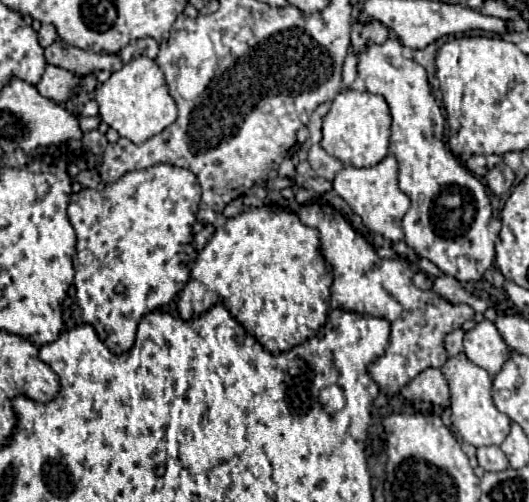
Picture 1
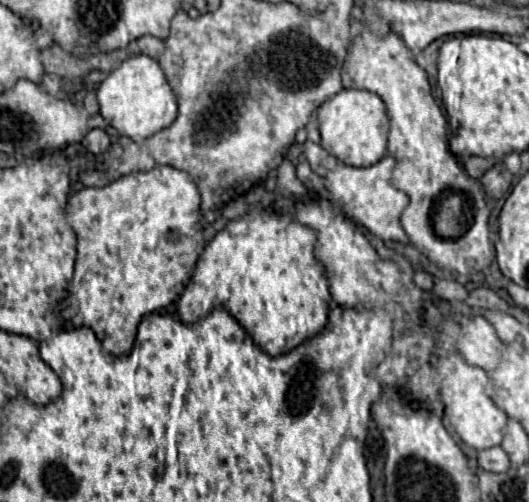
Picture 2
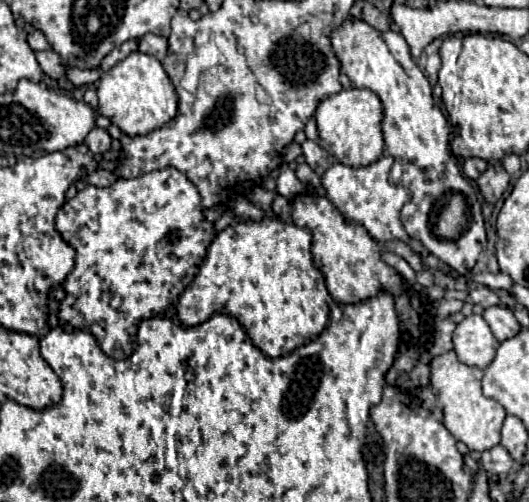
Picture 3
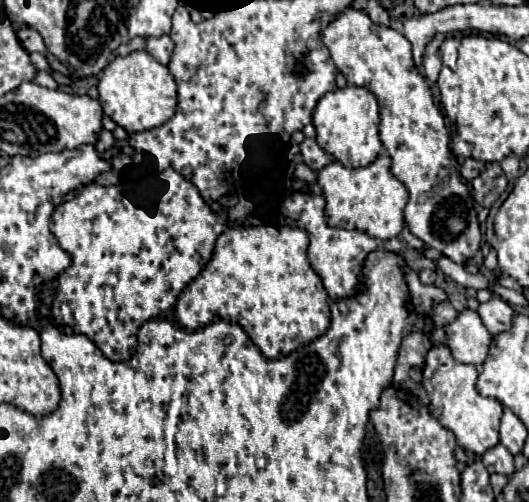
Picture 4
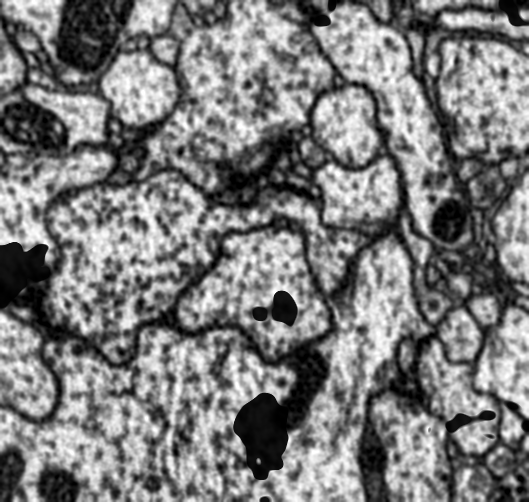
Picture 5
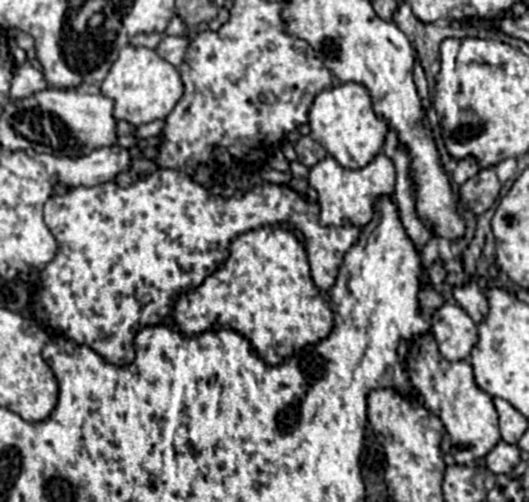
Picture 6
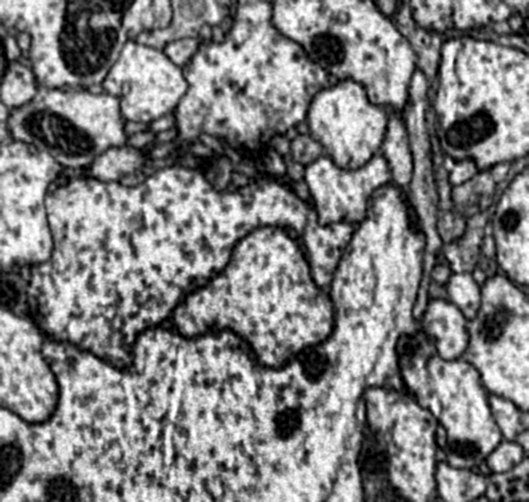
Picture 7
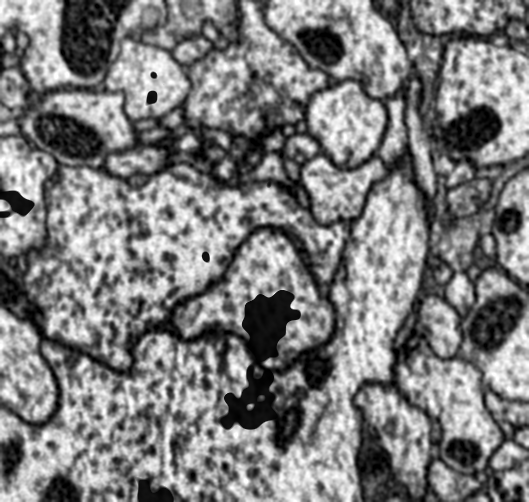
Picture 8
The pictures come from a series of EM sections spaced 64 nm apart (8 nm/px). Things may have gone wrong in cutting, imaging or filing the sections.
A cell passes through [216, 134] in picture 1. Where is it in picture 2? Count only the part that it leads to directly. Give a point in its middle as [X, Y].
[278, 72]

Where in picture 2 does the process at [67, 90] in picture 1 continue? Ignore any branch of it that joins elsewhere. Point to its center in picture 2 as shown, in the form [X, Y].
[53, 84]

